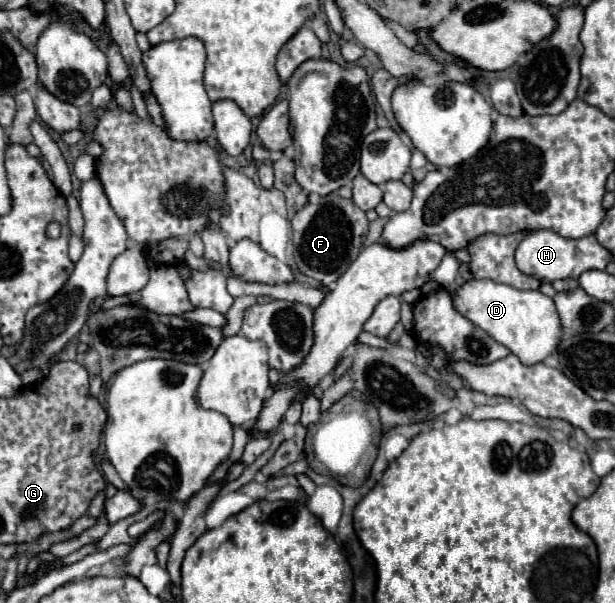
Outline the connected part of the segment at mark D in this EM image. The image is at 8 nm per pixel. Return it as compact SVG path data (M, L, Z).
M471 278L455 290L453 296L455 308L467 316L475 326L493 336L499 344L507 346L523 364L537 364L551 356L561 340L559 314L549 296L539 290L517 290L507 284L493 280L475 280Z

